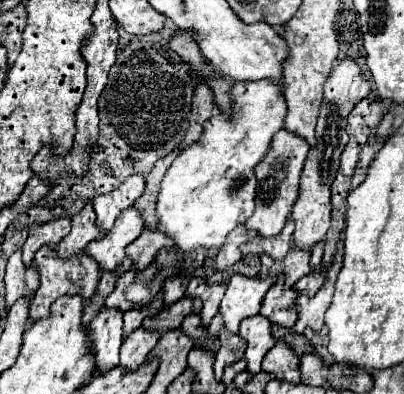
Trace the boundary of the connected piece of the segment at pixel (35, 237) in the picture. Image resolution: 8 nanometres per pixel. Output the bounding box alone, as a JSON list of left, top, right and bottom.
[22,217,70,263]

